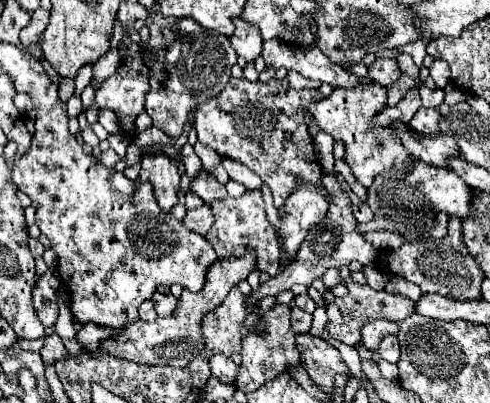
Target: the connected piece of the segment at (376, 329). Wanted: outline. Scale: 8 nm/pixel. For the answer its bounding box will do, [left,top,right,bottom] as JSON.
[360,319,398,353]

